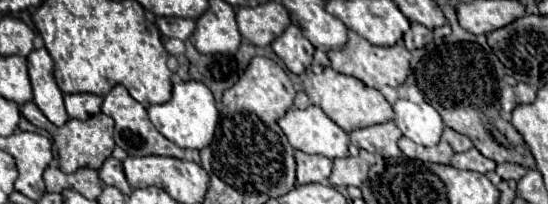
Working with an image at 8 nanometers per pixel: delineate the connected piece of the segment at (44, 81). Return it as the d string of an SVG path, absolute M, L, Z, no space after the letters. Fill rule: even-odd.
M44 47L34 49L28 55L28 73L34 89L34 103L38 109L54 125L64 125L68 121L68 113L64 109L62 91L54 81L54 61Z

